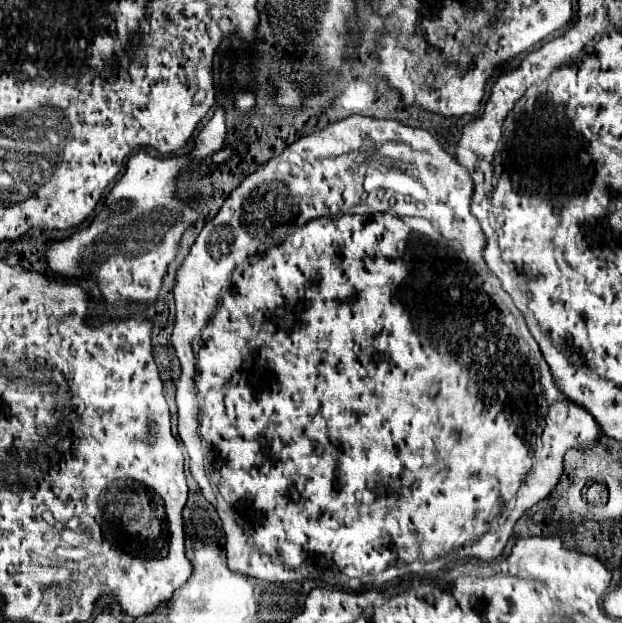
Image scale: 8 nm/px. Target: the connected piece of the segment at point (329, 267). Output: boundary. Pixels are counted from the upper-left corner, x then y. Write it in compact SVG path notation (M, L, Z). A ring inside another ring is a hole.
M349 116L341 122L329 124L321 132L303 136L301 140L287 146L279 156L267 160L253 174L249 174L225 198L217 216L205 224L205 228L193 242L191 252L177 270L173 286L177 314L171 342L182 369L176 383L177 432L189 452L191 474L201 486L203 496L213 506L217 506L217 494L213 490L215 486L219 490L219 496L229 506L227 510L221 500L217 510L223 514L221 520L226 535L225 550L231 570L265 582L285 584L311 578L325 580L331 586L343 588L351 580L359 580L359 584L369 584L387 568L397 570L397 576L431 574L449 560L495 560L503 554L503 548L507 546L507 540L513 534L513 526L521 518L521 514L539 500L543 500L559 482L565 450L571 446L585 448L589 444L595 444L595 440L601 436L599 426L595 426L593 422L595 418L591 418L587 410L575 406L575 402L571 402L565 394L561 394L561 390L557 390L553 374L543 360L539 344L531 336L523 314L515 308L511 296L501 288L497 276L493 272L489 274L489 268L483 260L485 234L481 232L475 216L469 212L471 194L473 182L471 176L467 176L467 170L463 170L463 166L459 166L459 162L451 154L447 154L429 132L403 126L397 120ZM377 160L391 168L407 172L427 188L425 214L441 238L439 242L433 242L433 250L409 250L429 244L423 232L419 234L415 228L405 224L403 216L387 212L385 208L371 208L363 198L359 198L365 170ZM443 246L455 246L455 254L445 254Z

